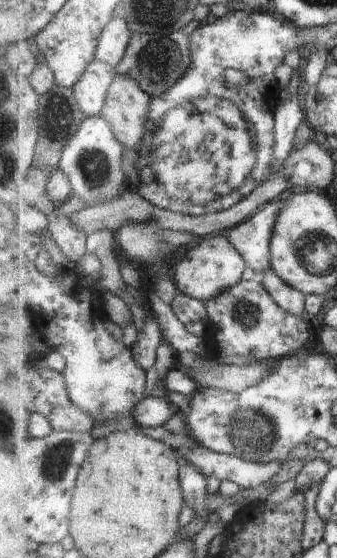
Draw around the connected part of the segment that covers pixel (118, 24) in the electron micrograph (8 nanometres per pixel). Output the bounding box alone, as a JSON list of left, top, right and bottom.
[97,19,134,68]

